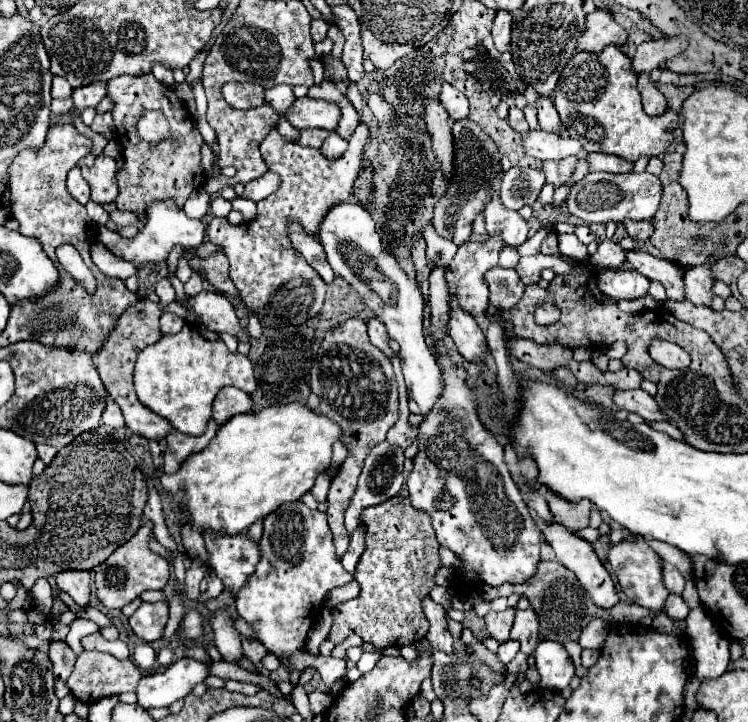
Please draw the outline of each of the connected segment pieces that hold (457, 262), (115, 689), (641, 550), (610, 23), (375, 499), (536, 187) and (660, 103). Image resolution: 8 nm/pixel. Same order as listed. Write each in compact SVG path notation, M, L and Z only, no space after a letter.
M488 234L488 240L482 242L466 242L458 248L456 256L452 258L448 270L446 270L446 280L450 286L450 298L454 306L464 308L472 316L482 316L486 312L488 304L488 286L484 282L484 272L498 266L498 252L504 248L504 240L498 234Z
M84 650L78 658L76 658L76 666L72 670L72 674L68 676L66 684L72 692L72 696L84 704L92 704L100 698L106 696L118 696L122 692L136 692L138 680L142 678L140 670L134 666L132 660L118 660L112 654L98 650Z
M632 536L628 540L622 540L620 544L614 544L610 548L608 560L612 564L612 570L618 578L622 592L630 598L630 602L644 606L648 610L662 610L664 608L668 592L666 592L666 586L662 582L660 556L654 554L654 550L648 546L648 542L642 536Z
M594 10L586 18L586 30L578 40L578 48L586 52L602 52L602 48L608 44L622 46L626 38L628 32L616 22L612 12Z
M386 440L376 444L366 460L364 460L364 468L362 468L362 474L358 478L358 488L350 500L350 506L346 508L346 530L350 532L350 528L356 528L358 526L358 516L364 508L368 506L376 506L376 504L382 504L384 500L390 500L392 496L396 496L404 484L404 450L388 444Z
M512 166L502 176L502 186L500 186L502 204L506 204L506 208L510 210L520 210L524 204L532 206L538 200L538 194L544 184L546 180L540 170Z
M648 72L638 74L638 90L642 94L642 104L644 104L646 114L658 116L658 114L662 114L666 110L666 98L656 88L656 82L650 78Z

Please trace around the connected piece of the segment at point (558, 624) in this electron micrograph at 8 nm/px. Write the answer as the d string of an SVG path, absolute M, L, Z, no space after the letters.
M542 560L538 564L538 572L524 584L514 588L516 594L522 594L530 600L534 612L538 614L540 620L540 634L546 640L564 643L567 640L578 640L580 632L588 626L590 620L602 618L608 622L626 622L626 624L636 624L640 618L640 610L634 604L618 604L610 610L598 608L590 596L584 592L582 584L578 584L578 578L574 572L566 570L560 562L546 562Z

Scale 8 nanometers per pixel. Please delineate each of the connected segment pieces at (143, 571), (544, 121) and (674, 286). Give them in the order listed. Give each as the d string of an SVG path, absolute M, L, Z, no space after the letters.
M152 520L144 522L134 538L130 538L126 544L122 544L118 550L114 550L114 554L110 554L108 560L104 560L100 566L94 568L98 600L102 600L102 604L108 610L122 608L122 606L130 604L144 590L162 590L168 584L168 578L170 578L168 560L162 558L160 554L152 552L148 546L152 530L154 530L154 522Z
M538 96L536 108L538 108L540 128L546 130L546 132L560 134L560 118L558 118L558 112L554 108L554 100L550 96Z
M628 250L626 252L626 262L640 274L644 274L648 280L658 280L664 284L668 300L684 300L684 282L682 282L682 272L676 264L670 264L668 260L656 258L648 252L640 250Z

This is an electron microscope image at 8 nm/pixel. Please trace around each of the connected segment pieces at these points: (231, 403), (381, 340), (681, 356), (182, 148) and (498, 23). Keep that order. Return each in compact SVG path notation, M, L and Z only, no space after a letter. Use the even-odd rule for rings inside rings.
M222 388L214 400L212 418L218 426L222 426L232 416L246 412L252 412L252 398L238 388Z
M374 318L374 320L368 320L368 334L370 334L370 342L376 346L376 348L380 348L386 356L396 356L396 352L394 350L390 350L390 346L388 346L388 332L386 332L386 326L378 320L378 318Z
M662 338L652 340L650 356L666 368L688 368L690 366L690 354L678 344L662 340Z
M152 72L142 76L118 76L108 82L108 96L114 100L114 124L116 140L122 148L124 166L118 170L118 196L114 200L118 210L140 210L156 200L174 198L178 206L184 206L188 196L206 182L206 172L200 164L200 144L202 136L194 124L184 102L174 94L174 90L154 78ZM146 110L160 110L172 120L172 138L160 140L158 144L144 142L136 132L136 122Z
M500 10L494 18L494 26L492 26L492 38L494 38L494 46L498 48L498 52L508 52L510 50L510 34L512 34L512 14L506 10Z

